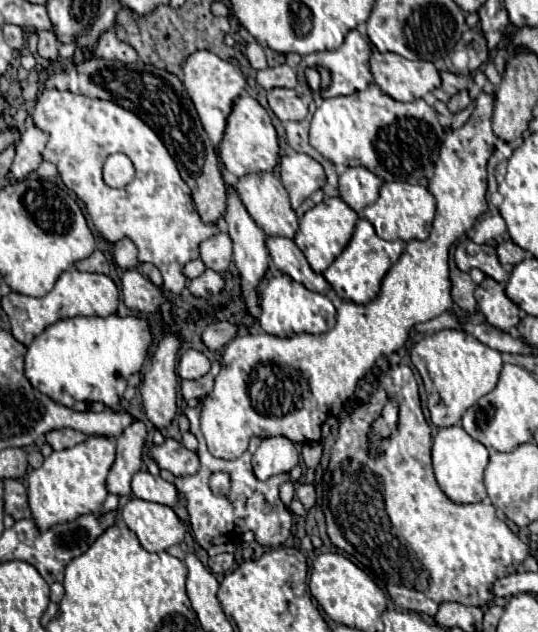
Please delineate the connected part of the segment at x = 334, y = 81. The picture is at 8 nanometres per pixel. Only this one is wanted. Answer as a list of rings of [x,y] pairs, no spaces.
[[[357,29],[347,33],[345,43],[335,51],[321,51],[311,53],[303,57],[301,69],[305,67],[323,67],[329,71],[331,81],[327,87],[321,89],[323,97],[339,97],[339,95],[351,95],[357,91],[363,91],[371,83],[371,71],[369,71],[369,57],[371,57],[371,45],[367,45],[367,37],[363,37]]]

